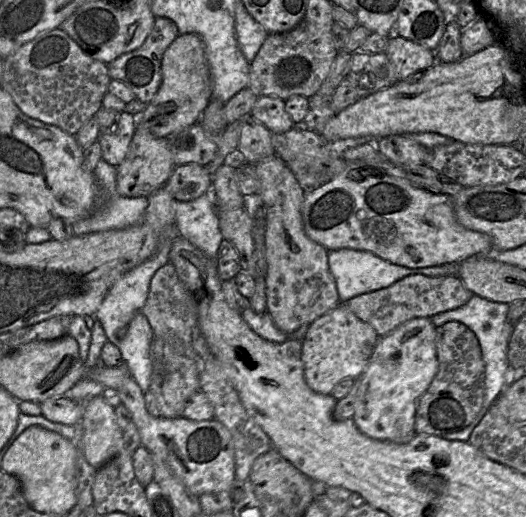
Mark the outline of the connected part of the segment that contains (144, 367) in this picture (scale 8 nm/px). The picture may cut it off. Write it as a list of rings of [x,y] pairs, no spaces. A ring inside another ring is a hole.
[[[161,243],[159,250],[142,264],[120,277],[107,293],[95,316],[102,324],[109,342],[121,352],[124,365],[142,391],[148,391],[151,377],[150,348],[154,339],[152,328],[144,315],[150,282],[156,271],[168,263],[168,243]]]

